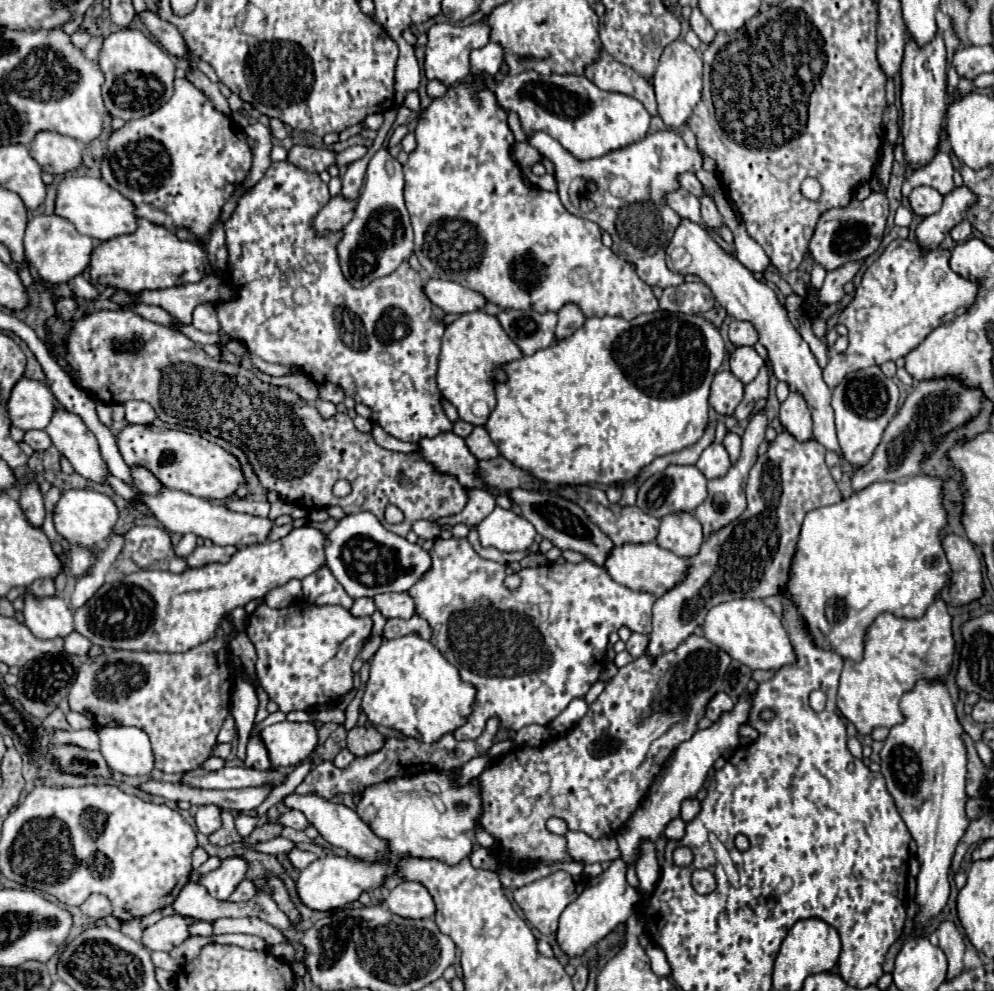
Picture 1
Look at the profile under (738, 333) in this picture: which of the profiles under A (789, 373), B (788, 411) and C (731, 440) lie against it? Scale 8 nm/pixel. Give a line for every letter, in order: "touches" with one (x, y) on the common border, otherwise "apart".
A: touches (749, 323)
B: apart
C: apart

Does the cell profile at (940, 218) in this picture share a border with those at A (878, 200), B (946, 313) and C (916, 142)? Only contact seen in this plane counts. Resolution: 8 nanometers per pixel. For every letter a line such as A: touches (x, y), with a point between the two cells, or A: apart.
A: apart
B: touches (921, 246)
C: apart

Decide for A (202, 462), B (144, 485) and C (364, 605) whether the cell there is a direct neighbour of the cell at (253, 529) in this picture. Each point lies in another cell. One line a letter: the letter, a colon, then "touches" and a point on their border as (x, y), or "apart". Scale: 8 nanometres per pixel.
A: touches (192, 494)
B: touches (152, 495)
C: apart

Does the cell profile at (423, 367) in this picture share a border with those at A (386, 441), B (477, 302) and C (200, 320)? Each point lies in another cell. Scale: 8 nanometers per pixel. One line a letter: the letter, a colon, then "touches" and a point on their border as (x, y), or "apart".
A: touches (393, 435)
B: touches (425, 293)
C: touches (218, 317)

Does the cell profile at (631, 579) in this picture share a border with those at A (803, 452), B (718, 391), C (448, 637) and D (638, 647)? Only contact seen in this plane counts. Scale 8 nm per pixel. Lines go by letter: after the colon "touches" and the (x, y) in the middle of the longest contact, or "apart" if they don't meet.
A: touches (679, 582)
B: apart
C: touches (626, 585)
D: apart

